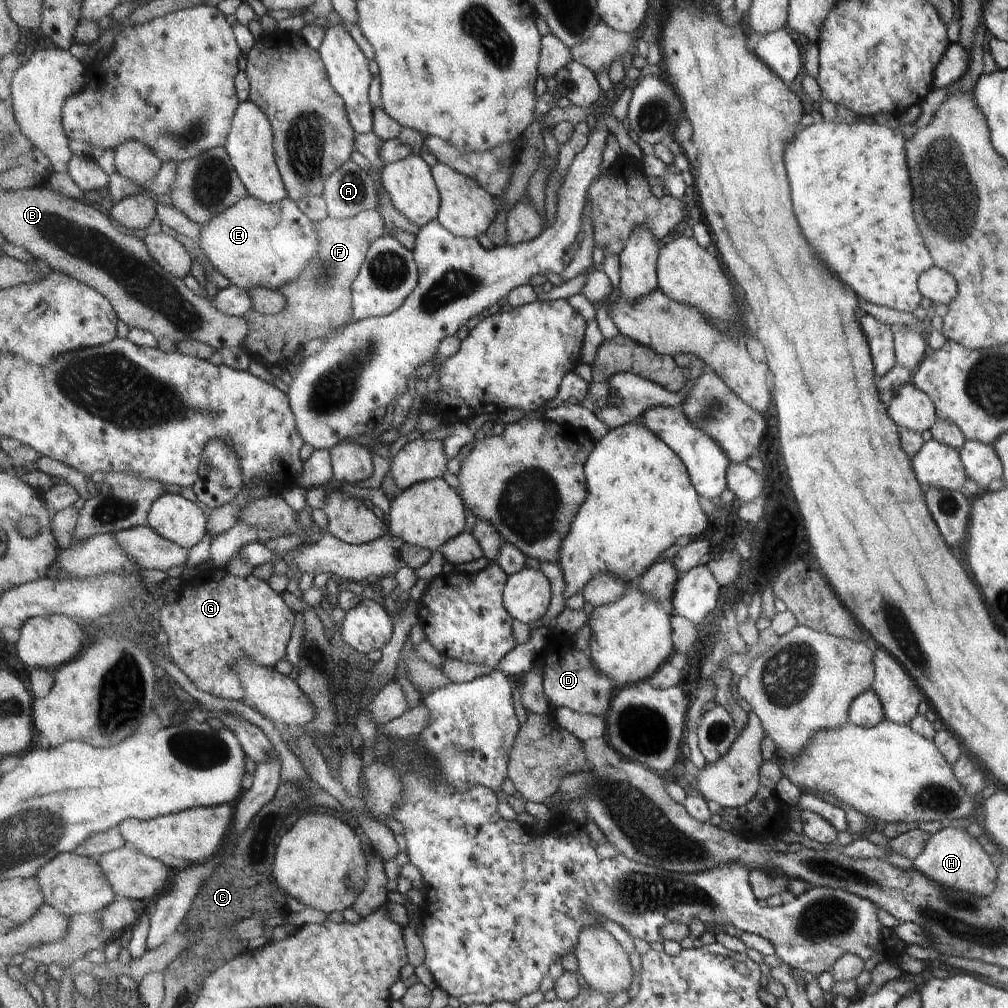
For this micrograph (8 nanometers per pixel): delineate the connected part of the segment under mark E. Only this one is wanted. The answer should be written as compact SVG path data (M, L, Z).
M247 197L237 204L226 209L209 220L209 224L202 226L203 238L201 248L205 250L211 264L231 280L233 285L244 289L265 287L271 290L295 282L305 270L305 266L311 262L311 256L319 252L319 236L315 230L315 221L303 212L303 209L293 199L287 197L281 202L267 204L255 197Z

